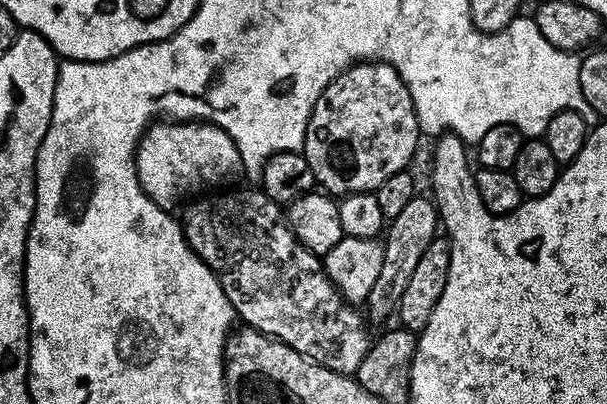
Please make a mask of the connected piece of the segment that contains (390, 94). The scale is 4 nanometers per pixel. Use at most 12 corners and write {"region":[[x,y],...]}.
{"region":[[360,61],[301,152],[327,194],[373,193],[418,149],[404,79]]}

